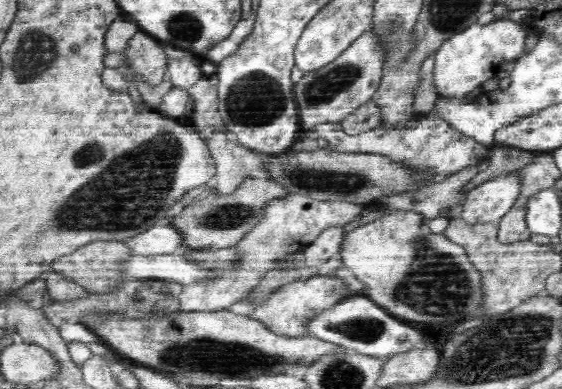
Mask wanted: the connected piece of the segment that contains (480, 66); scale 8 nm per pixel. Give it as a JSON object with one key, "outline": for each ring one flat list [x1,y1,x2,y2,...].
{"outline":[[497,20,489,25,470,25,465,31,452,34,434,53,432,81,436,92,444,98,463,98,488,82,499,71,502,61,516,63,526,54,524,41,529,33,523,25]]}

